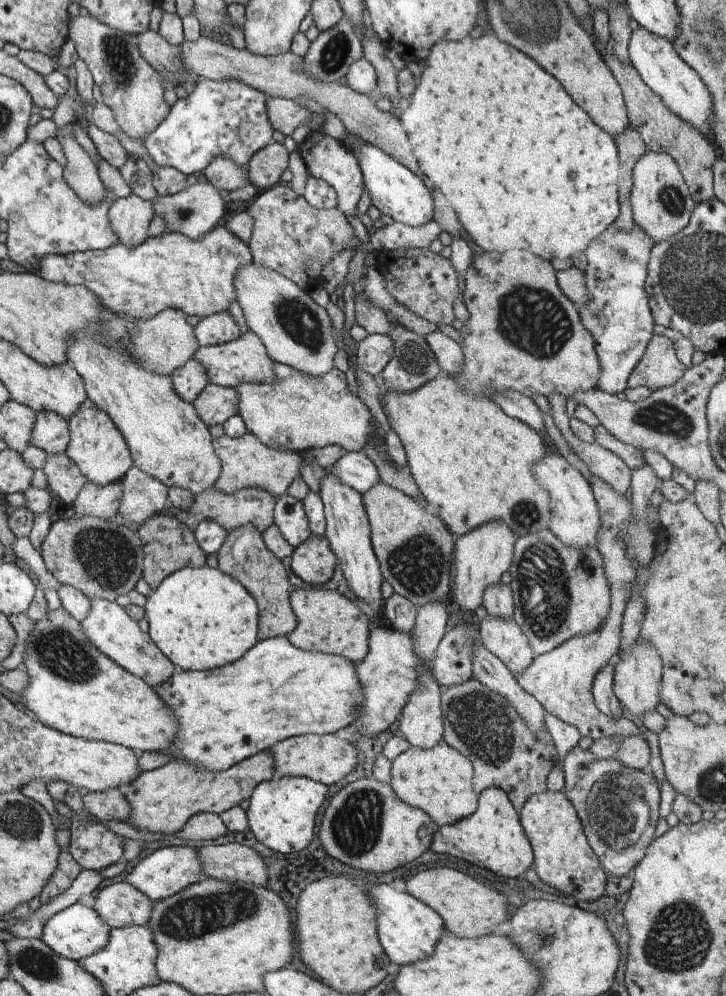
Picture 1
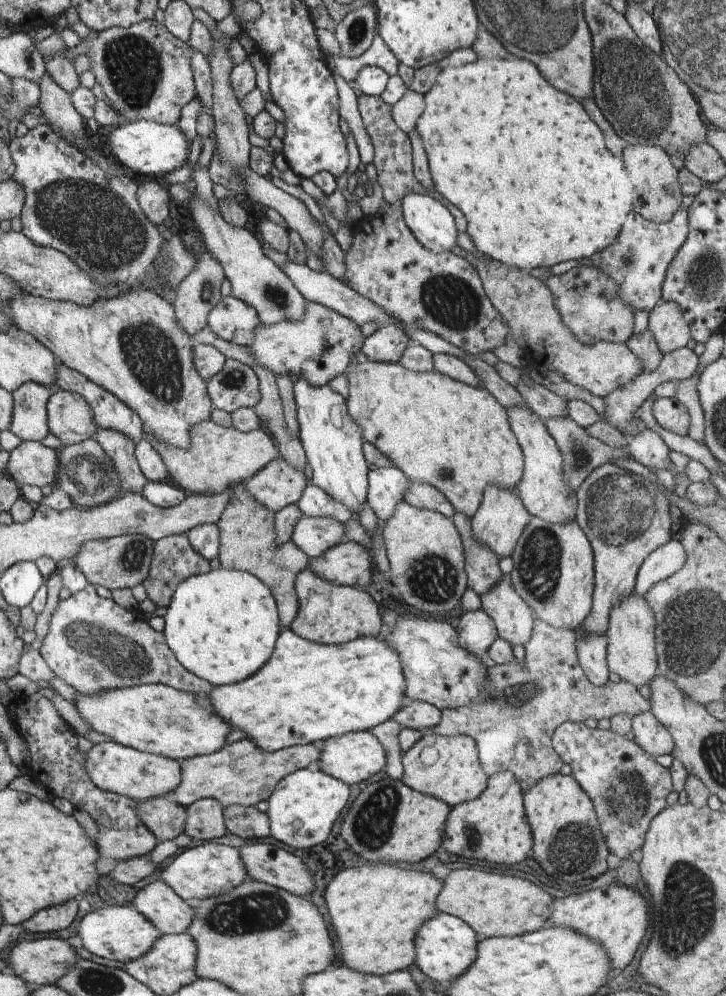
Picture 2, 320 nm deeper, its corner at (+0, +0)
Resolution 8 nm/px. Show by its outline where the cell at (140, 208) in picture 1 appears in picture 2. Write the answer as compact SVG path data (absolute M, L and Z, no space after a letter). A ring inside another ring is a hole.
M158 178L140 184L138 199L139 205L147 213L147 217L156 226L162 225L170 210L170 194L166 190L166 183Z

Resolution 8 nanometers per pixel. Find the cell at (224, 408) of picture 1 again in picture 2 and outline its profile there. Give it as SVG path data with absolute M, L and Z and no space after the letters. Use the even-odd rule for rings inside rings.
M234 356L226 359L224 368L207 380L207 391L214 403L214 408L226 410L229 413L244 407L254 408L261 397L257 374L252 370L251 365L245 365Z

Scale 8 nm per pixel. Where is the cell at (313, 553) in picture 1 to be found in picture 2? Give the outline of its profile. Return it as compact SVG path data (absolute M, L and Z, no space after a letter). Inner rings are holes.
M344 540L336 546L329 548L324 554L310 560L311 569L320 578L325 578L328 582L335 582L339 585L350 585L366 588L372 582L372 575L376 568L374 568L374 558L371 559L369 550L362 544L355 541Z

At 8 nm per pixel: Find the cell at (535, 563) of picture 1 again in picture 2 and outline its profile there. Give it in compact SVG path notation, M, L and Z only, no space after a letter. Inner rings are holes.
M534 517L524 527L513 553L514 562L510 580L522 600L533 610L535 618L542 619L556 628L573 629L582 626L590 614L595 587L594 553L589 538L575 519L565 523L553 523Z

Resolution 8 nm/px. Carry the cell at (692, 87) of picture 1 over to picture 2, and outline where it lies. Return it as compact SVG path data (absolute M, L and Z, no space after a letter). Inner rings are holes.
M627 2L623 15L644 44L650 50L662 54L663 40L660 38L654 14L648 13L642 2Z

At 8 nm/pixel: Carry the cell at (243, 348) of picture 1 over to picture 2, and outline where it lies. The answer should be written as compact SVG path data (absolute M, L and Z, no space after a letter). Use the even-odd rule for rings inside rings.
M307 301L300 320L258 325L253 343L246 347L253 352L259 365L270 369L276 378L278 375L288 375L292 382L304 379L317 387L346 374L347 366L364 343L359 324L323 304Z

